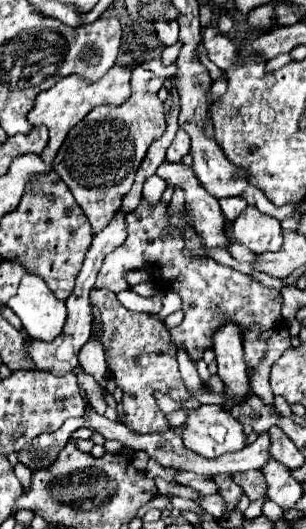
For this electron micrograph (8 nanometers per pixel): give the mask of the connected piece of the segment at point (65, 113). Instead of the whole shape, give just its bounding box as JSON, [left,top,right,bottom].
[29,64,131,164]

